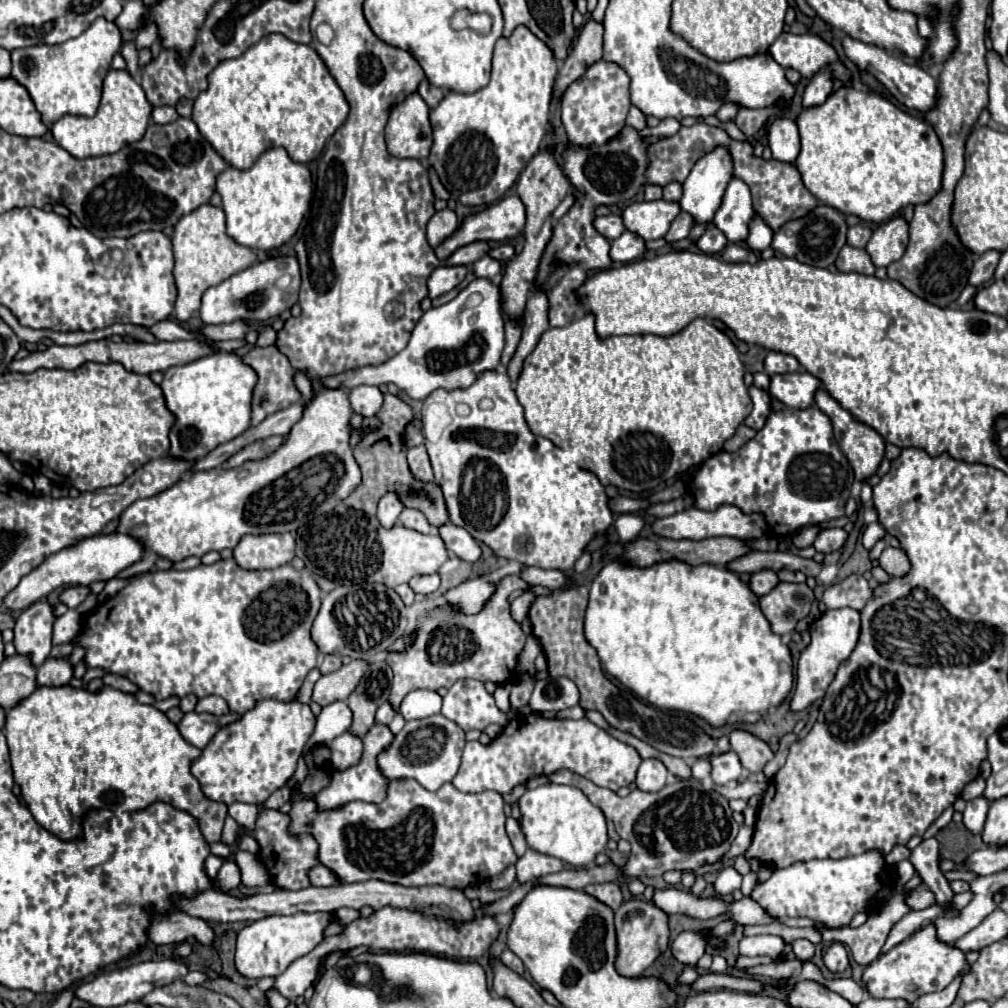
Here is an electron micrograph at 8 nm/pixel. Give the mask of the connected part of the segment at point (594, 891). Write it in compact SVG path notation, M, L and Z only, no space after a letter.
M607 882L607 884L589 884L583 888L587 894L599 898L603 904L607 904L609 908L617 910L623 902L623 896L621 896L621 888L619 884L615 882Z

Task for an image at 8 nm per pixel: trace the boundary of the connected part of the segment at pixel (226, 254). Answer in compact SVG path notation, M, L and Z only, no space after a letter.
M203 204L195 208L191 214L181 216L173 226L171 234L173 252L175 252L175 284L177 284L177 300L175 300L175 318L179 322L189 320L189 316L199 310L201 296L209 286L215 286L229 276L249 268L255 262L253 250L239 246L225 232L225 212L213 204Z

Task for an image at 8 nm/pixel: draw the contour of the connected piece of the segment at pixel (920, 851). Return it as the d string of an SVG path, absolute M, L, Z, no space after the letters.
M925 838L917 848L911 850L909 854L909 860L911 864L915 866L915 870L921 874L923 882L931 888L931 892L935 894L937 902L941 906L947 908L947 914L957 914L957 910L949 908L949 900L953 896L953 890L949 888L949 882L945 880L943 872L939 870L939 864L937 864L937 858L939 858L939 844L935 838Z

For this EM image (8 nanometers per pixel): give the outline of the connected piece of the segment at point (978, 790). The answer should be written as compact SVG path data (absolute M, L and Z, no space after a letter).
M978 776L965 786L961 793L961 798L965 801L969 801L973 798L979 797L982 795L985 787L986 781L980 776Z

